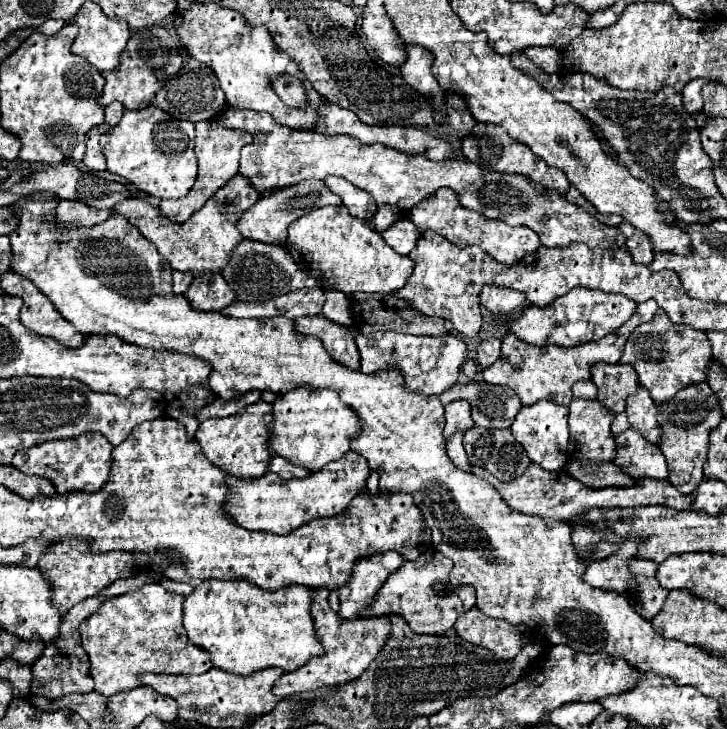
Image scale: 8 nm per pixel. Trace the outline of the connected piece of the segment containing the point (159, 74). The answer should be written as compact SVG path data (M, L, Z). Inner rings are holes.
M154 25L152 29L142 29L130 37L128 45L120 55L120 65L112 71L102 73L106 83L98 103L106 107L112 101L120 101L126 109L136 109L136 111L146 109L152 97L156 95L156 89L160 89L160 85L164 85L164 81L170 75L180 71L182 61L184 61L184 55L180 53L178 41L168 33L168 29L158 25Z

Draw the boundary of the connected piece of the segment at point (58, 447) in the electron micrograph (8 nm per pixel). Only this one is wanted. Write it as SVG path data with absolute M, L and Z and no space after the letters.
M84 433L80 437L72 439L58 439L58 441L46 441L28 449L20 449L14 459L12 467L22 471L24 475L38 475L52 481L56 487L56 493L72 493L72 491L86 491L94 493L102 489L102 485L110 477L110 465L112 465L112 445L102 433Z

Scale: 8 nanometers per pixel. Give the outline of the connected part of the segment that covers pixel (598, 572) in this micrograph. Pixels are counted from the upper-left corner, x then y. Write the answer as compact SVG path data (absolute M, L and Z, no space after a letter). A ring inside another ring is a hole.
M618 541L620 549L598 563L586 563L584 581L592 587L618 591L628 601L636 601L636 585L628 573L626 561L636 555L636 541Z

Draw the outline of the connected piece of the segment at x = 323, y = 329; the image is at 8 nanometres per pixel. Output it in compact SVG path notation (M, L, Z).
M316 315L308 319L296 319L294 329L304 337L318 337L324 349L330 353L330 357L340 365L348 369L360 369L360 355L354 337L342 325L332 323L324 315Z

